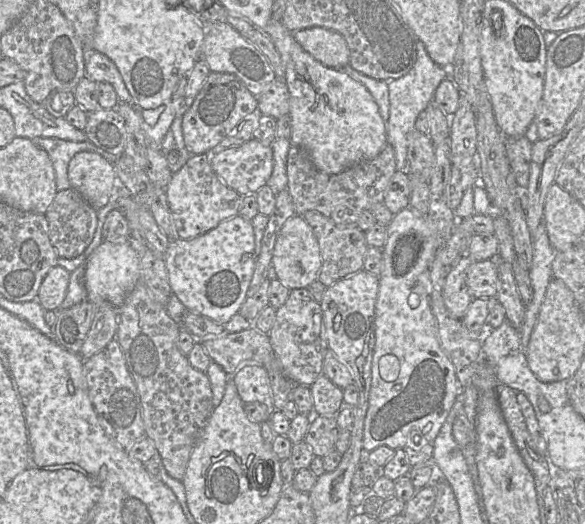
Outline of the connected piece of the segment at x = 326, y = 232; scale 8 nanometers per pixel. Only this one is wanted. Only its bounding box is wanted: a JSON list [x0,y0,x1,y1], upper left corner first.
[302,210,368,287]

